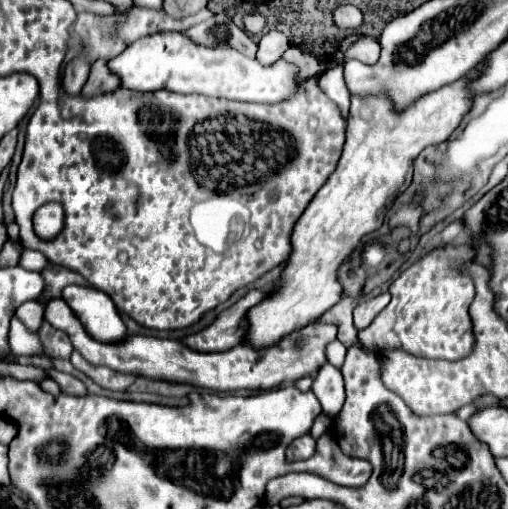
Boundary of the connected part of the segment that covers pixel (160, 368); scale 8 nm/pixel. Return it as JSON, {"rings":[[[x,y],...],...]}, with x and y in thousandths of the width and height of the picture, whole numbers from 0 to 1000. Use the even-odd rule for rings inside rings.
{"rings":[[[124,585],[96,589],[96,597],[89,601],[89,629],[104,644],[132,652],[148,688],[156,688],[159,699],[179,715],[199,715],[230,731],[270,735],[285,743],[313,743],[321,735],[325,750],[376,754],[376,758],[392,758],[392,762],[407,762],[423,770],[533,766],[533,762],[545,762],[553,750],[581,750],[596,739],[612,739],[640,715],[640,680],[663,664],[659,637],[612,633],[612,640],[600,640],[596,648],[585,648],[581,656],[569,656],[557,668],[557,684],[533,680],[502,695],[502,684],[474,676],[447,692],[400,695],[400,692],[372,688],[352,668],[301,664],[301,660],[281,660],[281,656],[246,660],[234,672],[203,676],[171,656],[171,648],[163,644],[163,637],[156,633],[156,625],[144,617],[144,609],[132,601]]]}

